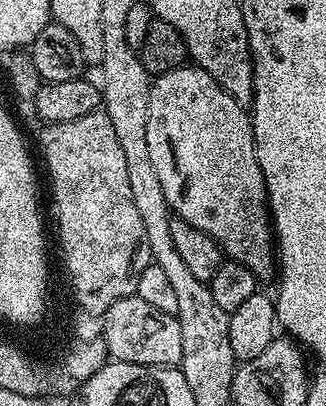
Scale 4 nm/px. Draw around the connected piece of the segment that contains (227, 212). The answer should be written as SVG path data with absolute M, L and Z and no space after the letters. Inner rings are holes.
M182 64L152 79L151 104L147 104L147 149L159 175L163 196L180 221L207 232L221 247L226 259L243 264L259 280L275 274L275 235L265 194L263 172L255 156L253 119L211 75L196 64Z

